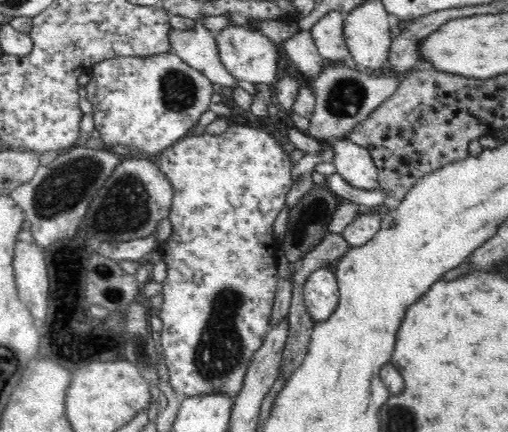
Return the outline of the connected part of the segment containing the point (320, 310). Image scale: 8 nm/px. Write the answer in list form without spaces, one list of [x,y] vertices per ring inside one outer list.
[[[329,268],[311,273],[304,284],[304,304],[314,322],[323,322],[339,304],[335,273]]]

